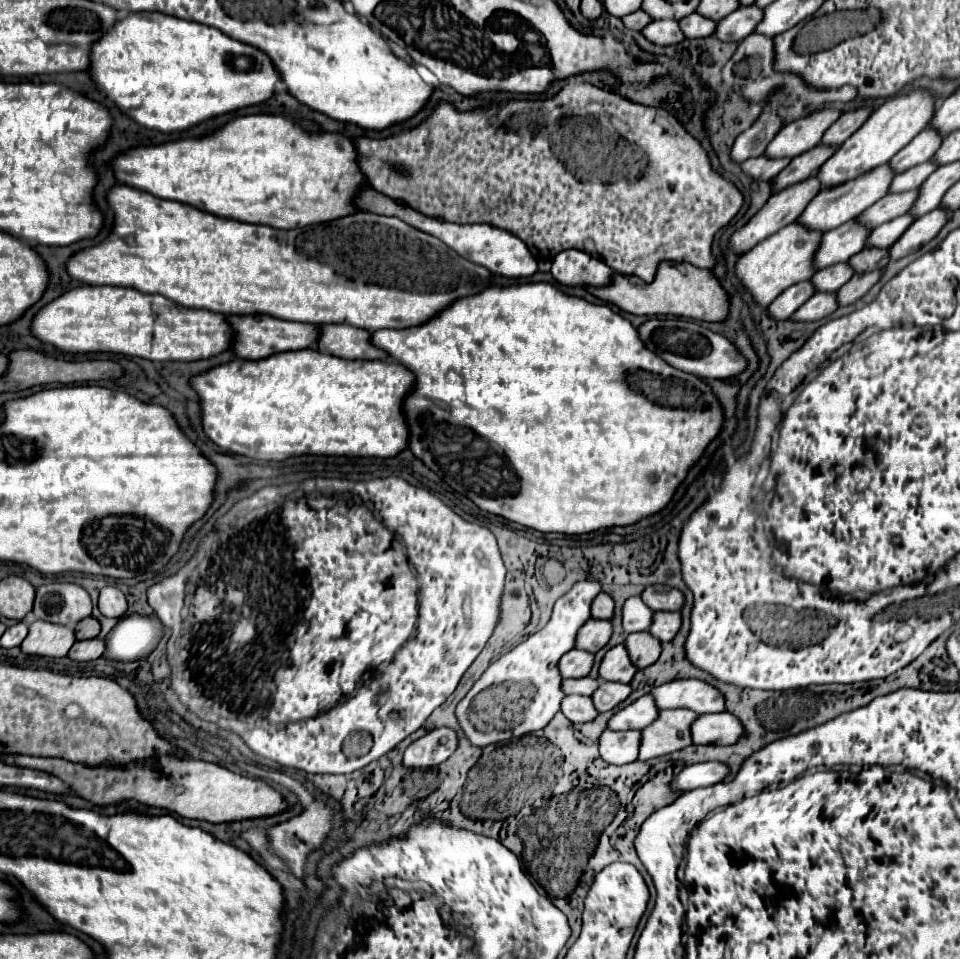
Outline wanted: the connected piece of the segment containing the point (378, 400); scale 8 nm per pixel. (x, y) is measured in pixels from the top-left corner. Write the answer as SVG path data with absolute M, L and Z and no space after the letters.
M318 350L280 352L264 360L232 360L192 378L202 400L202 426L208 438L224 450L254 460L280 462L292 456L394 458L408 446L404 398L414 390L414 374L388 360L344 360Z

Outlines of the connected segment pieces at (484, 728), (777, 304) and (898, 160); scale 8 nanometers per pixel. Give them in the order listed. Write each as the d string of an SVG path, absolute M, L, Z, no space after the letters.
M578 582L554 604L552 618L540 632L490 664L456 708L458 722L472 746L484 748L488 744L538 732L560 712L560 702L566 694L562 692L558 660L574 648L576 634L590 620L590 606L598 594L598 582Z
M808 280L808 282L798 282L790 288L786 288L770 306L770 314L778 320L786 320L790 318L808 298L812 298L816 294L816 288L814 284Z
M934 128L922 130L906 148L902 148L890 160L892 168L900 174L900 172L904 172L904 170L908 170L908 168L912 168L916 164L922 164L922 162L930 160L932 152L936 152L936 148L940 148L942 140L944 140L944 136L940 136L938 130L934 130Z

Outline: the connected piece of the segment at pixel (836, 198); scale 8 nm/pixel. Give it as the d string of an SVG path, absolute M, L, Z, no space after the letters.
M882 164L878 168L872 168L872 172L866 172L864 176L858 176L854 180L848 180L844 184L838 184L834 188L824 188L802 212L802 216L798 218L804 226L814 228L814 230L822 230L828 232L852 218L856 218L858 214L862 214L866 208L870 208L874 202L878 202L880 198L884 198L890 190L890 184L894 180L896 172L890 168L890 164Z

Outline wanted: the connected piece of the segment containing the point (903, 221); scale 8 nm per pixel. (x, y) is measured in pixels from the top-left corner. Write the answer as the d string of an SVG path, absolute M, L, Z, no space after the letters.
M902 214L902 216L894 218L894 220L890 220L890 222L880 224L878 228L872 230L872 234L870 234L870 238L868 238L868 246L876 244L878 248L890 248L890 246L908 230L908 226L910 226L914 220L916 220L916 218L910 216L910 214Z

